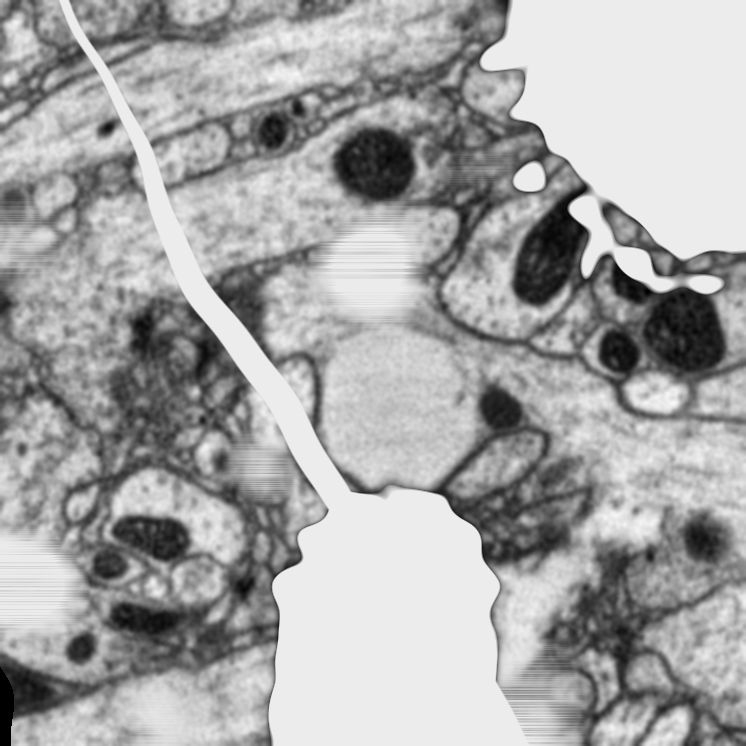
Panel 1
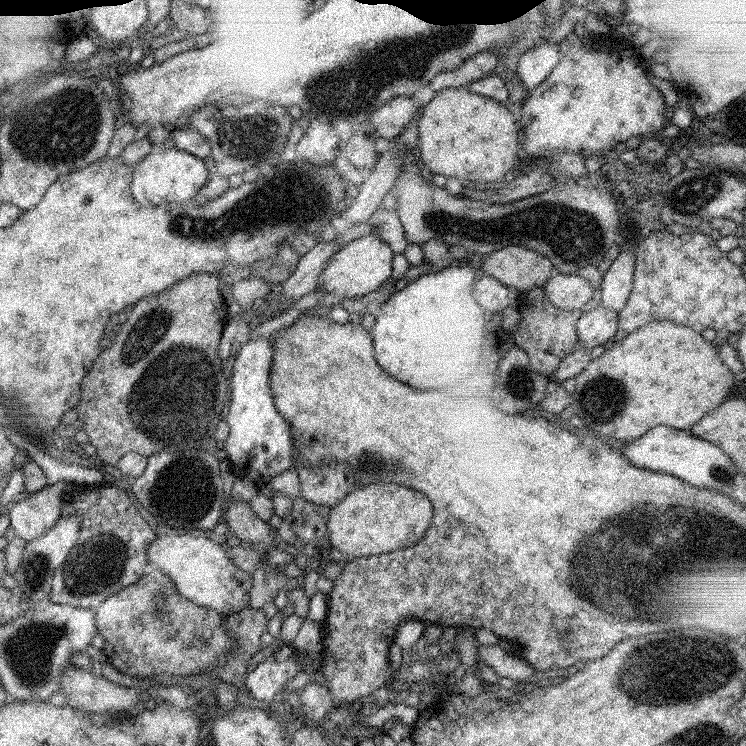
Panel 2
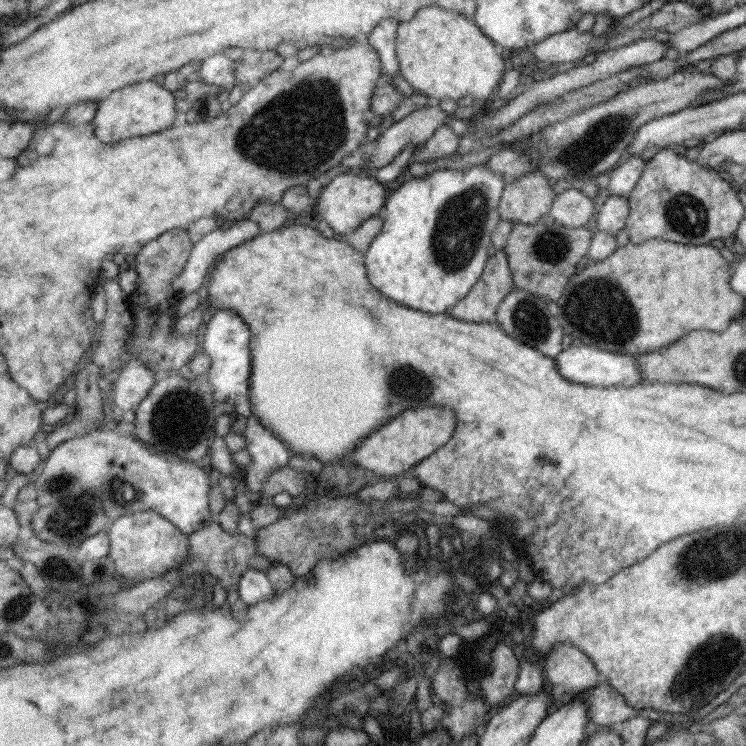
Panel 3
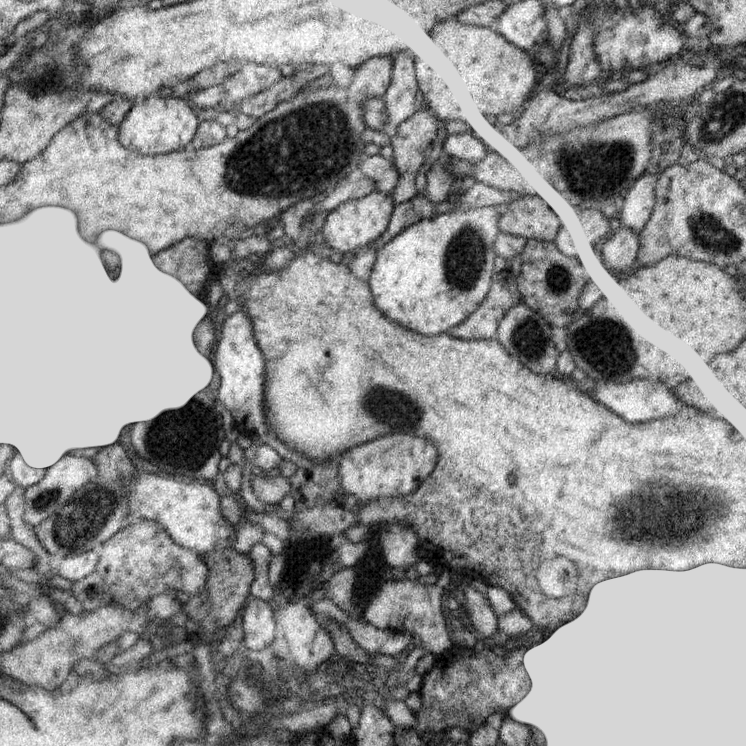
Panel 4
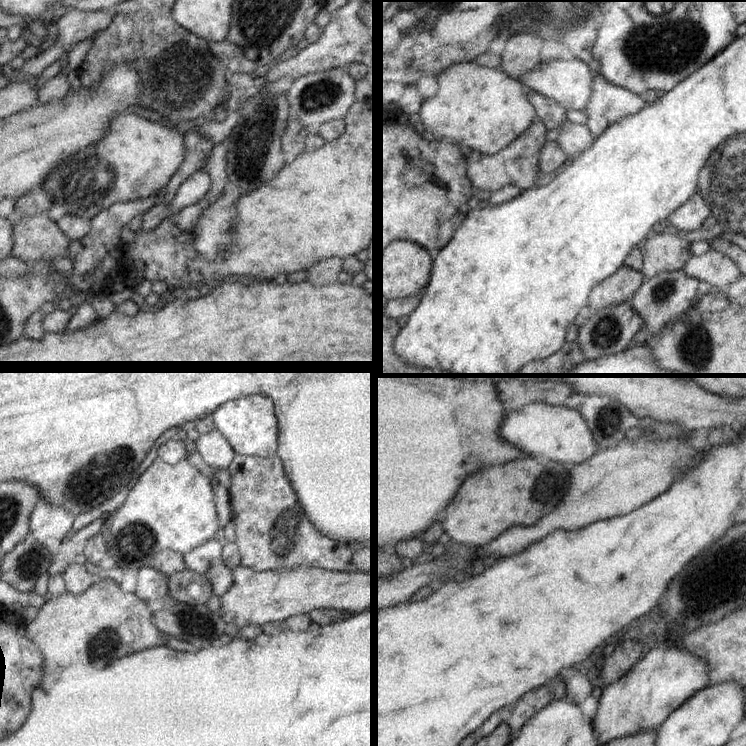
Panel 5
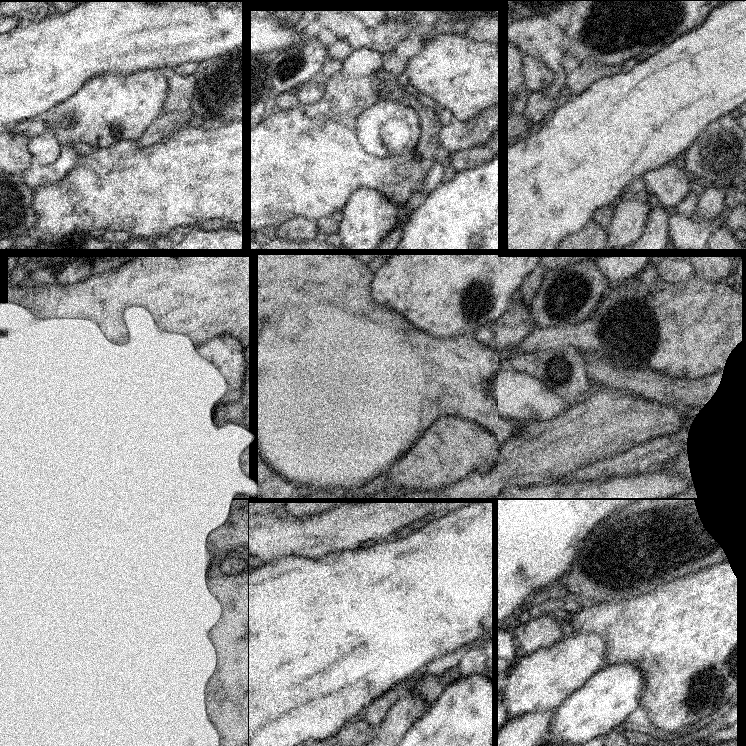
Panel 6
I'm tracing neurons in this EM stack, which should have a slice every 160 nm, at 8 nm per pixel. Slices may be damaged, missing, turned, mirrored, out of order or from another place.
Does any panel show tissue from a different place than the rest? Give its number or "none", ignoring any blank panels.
none

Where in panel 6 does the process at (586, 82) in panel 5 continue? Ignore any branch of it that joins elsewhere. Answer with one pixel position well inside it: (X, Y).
(536, 37)

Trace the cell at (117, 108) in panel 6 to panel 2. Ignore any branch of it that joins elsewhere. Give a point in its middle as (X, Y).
(166, 177)

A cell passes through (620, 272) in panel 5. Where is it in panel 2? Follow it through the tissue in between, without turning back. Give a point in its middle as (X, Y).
(520, 269)

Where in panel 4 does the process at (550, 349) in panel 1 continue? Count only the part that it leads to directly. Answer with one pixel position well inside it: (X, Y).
(483, 324)

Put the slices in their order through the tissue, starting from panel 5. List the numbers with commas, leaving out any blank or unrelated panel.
5, 6, 1, 3, 4, 2

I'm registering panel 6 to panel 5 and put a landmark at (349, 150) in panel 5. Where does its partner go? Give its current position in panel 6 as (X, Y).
(335, 117)

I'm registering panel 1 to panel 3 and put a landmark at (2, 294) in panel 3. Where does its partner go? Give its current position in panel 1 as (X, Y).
(53, 340)

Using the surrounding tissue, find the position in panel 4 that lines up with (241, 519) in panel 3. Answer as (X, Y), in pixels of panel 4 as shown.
(242, 534)

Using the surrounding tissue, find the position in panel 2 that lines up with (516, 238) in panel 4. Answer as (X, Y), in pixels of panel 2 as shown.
(516, 295)

